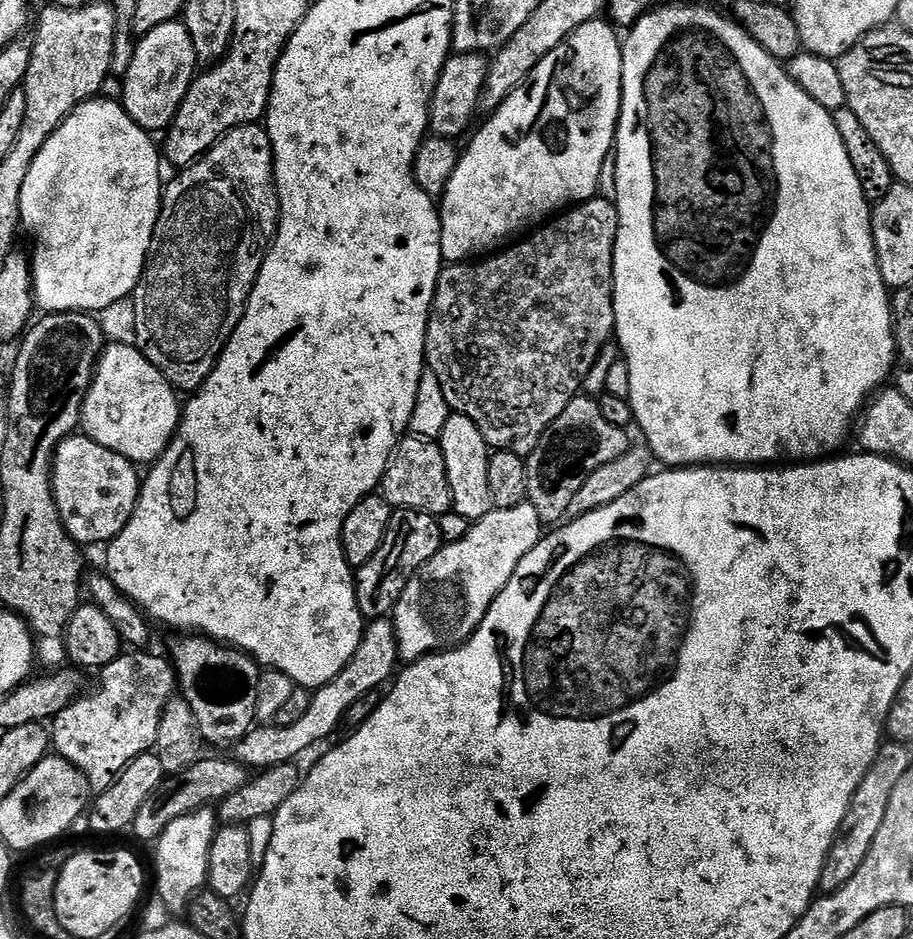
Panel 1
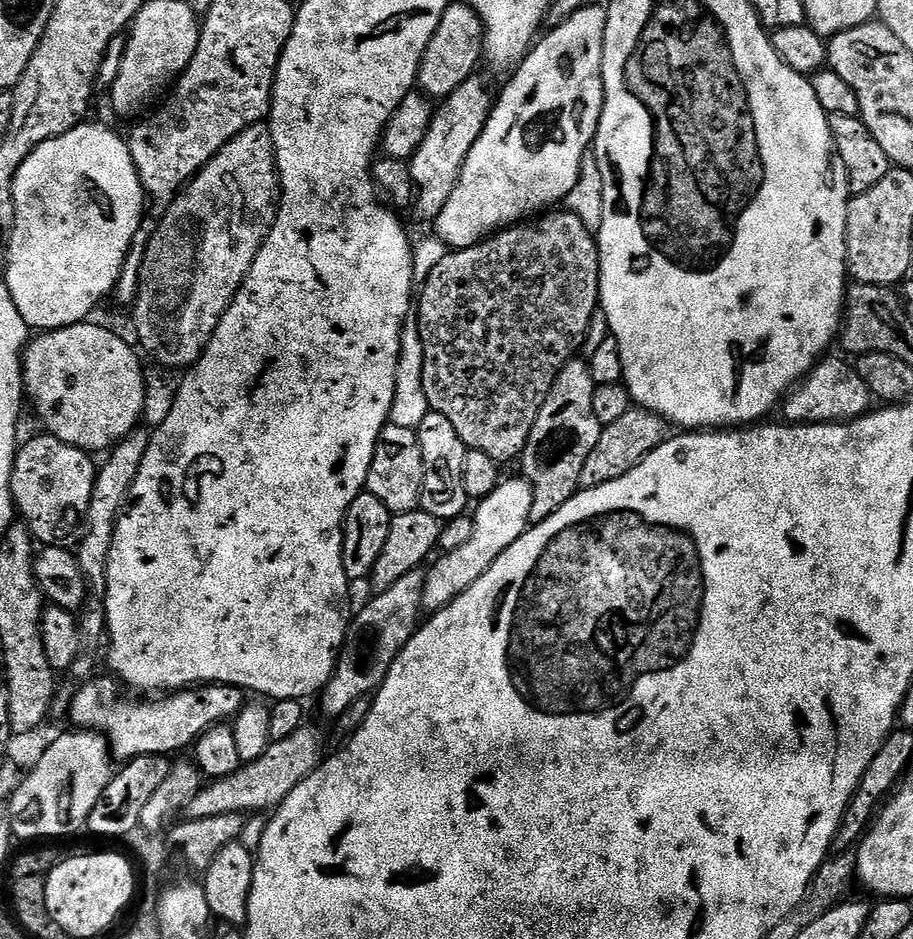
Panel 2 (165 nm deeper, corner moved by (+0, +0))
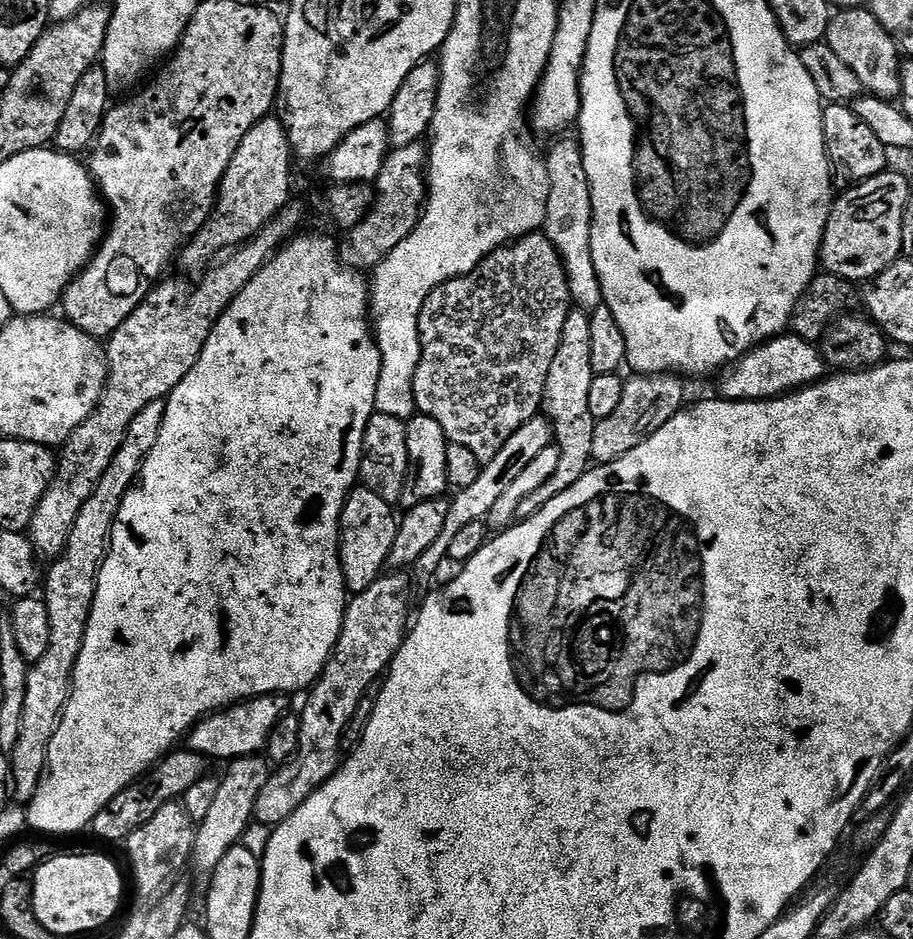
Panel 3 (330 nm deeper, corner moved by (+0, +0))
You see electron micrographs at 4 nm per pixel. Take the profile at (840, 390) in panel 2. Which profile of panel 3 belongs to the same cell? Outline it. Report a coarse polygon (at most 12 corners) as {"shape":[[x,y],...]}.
{"shape":[[785,334],[719,377],[725,400],[774,400],[819,384],[817,345]]}

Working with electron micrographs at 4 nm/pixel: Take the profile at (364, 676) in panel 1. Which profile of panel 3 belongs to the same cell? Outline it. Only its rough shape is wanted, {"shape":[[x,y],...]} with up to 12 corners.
{"shape":[[538,414],[510,434],[473,485],[451,497],[446,526],[414,565],[424,580],[455,536],[490,510],[530,462],[553,447]]}

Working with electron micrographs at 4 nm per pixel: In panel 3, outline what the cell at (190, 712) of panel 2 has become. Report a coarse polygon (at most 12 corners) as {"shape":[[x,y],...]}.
{"shape":[[283,695],[241,700],[188,733],[209,761],[261,755],[289,711]]}

